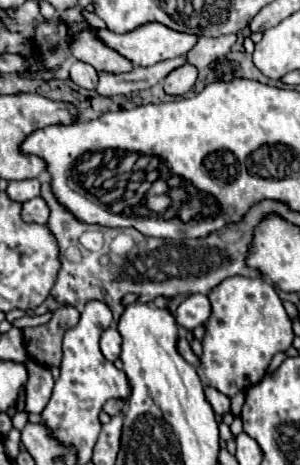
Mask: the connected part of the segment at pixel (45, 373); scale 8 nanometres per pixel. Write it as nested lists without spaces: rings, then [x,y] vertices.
[[[27,362],[27,370],[29,370],[29,382],[27,382],[27,400],[25,400],[25,412],[31,414],[41,414],[45,410],[45,406],[51,400],[53,394],[53,386],[55,380],[51,376],[51,370],[47,366],[37,364],[33,368],[35,362]]]

